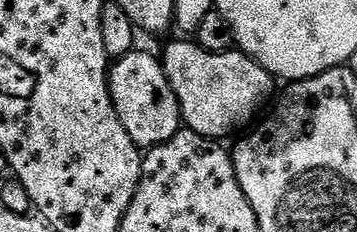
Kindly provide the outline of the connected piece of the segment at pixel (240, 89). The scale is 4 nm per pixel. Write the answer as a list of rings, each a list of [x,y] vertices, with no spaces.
[[[180,40],[184,41],[172,41],[165,47],[162,64],[166,79],[180,104],[183,124],[198,135],[213,139],[224,139],[220,137],[236,132],[239,134],[245,127],[251,126],[257,120],[256,112],[264,104],[267,106],[273,96],[272,74],[245,53],[237,52],[236,57],[221,55],[206,51],[195,40]]]

